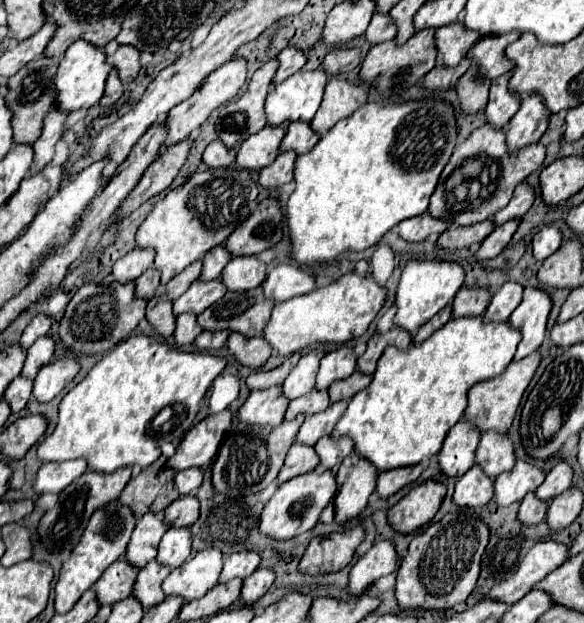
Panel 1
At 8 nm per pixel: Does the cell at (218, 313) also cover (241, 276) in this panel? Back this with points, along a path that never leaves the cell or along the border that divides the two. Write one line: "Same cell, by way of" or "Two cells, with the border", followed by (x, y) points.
Two cells, with the border (227, 291), (242, 292), (249, 291), (250, 289), (255, 289), (256, 287), (262, 286)

